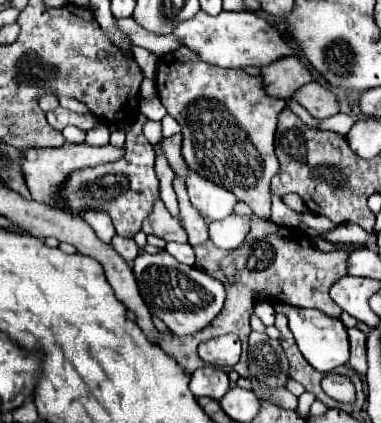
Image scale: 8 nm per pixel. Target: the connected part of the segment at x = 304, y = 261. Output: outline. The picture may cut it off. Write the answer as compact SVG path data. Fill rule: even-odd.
M237 203L235 213L247 213L247 219L251 223L251 233L243 247L227 251L225 255L219 257L217 277L221 279L221 273L225 275L225 279L221 281L227 291L227 299L221 315L217 315L217 319L213 319L213 323L205 327L201 333L189 335L185 339L177 339L177 337L165 339L163 335L159 335L159 347L169 357L173 357L187 373L193 373L195 369L205 366L197 353L197 347L201 343L225 333L237 333L242 342L242 353L239 363L232 370L239 373L241 377L247 377L248 337L251 333L249 317L253 313L255 297L259 293L268 293L274 303L287 303L295 307L315 307L331 317L339 317L341 313L341 307L337 307L329 297L329 287L339 277L345 275L345 259L347 259L345 253L323 253L313 245L309 235L303 233L301 229L279 227L267 219L261 219L253 215L253 211L245 207L245 203Z

